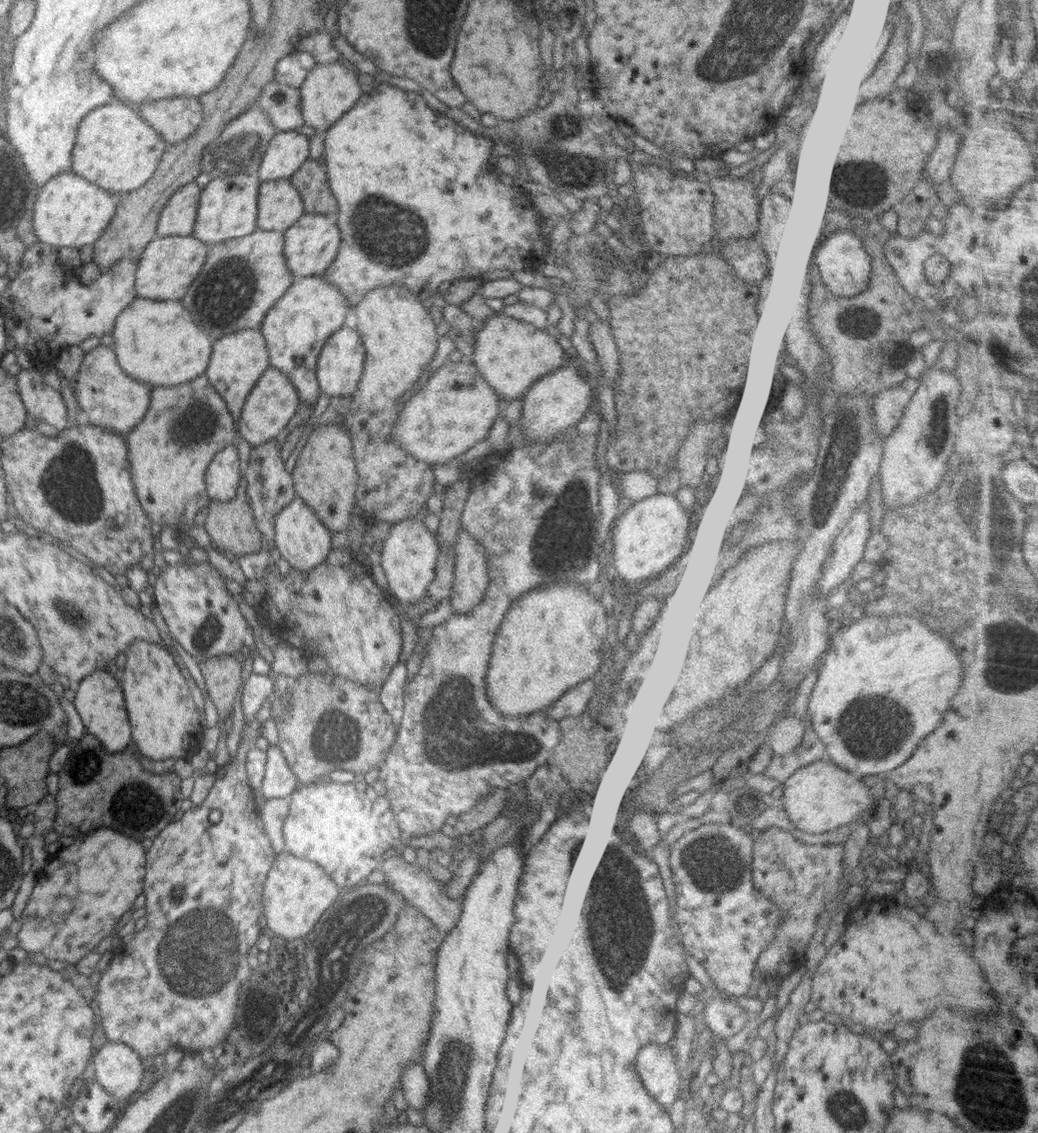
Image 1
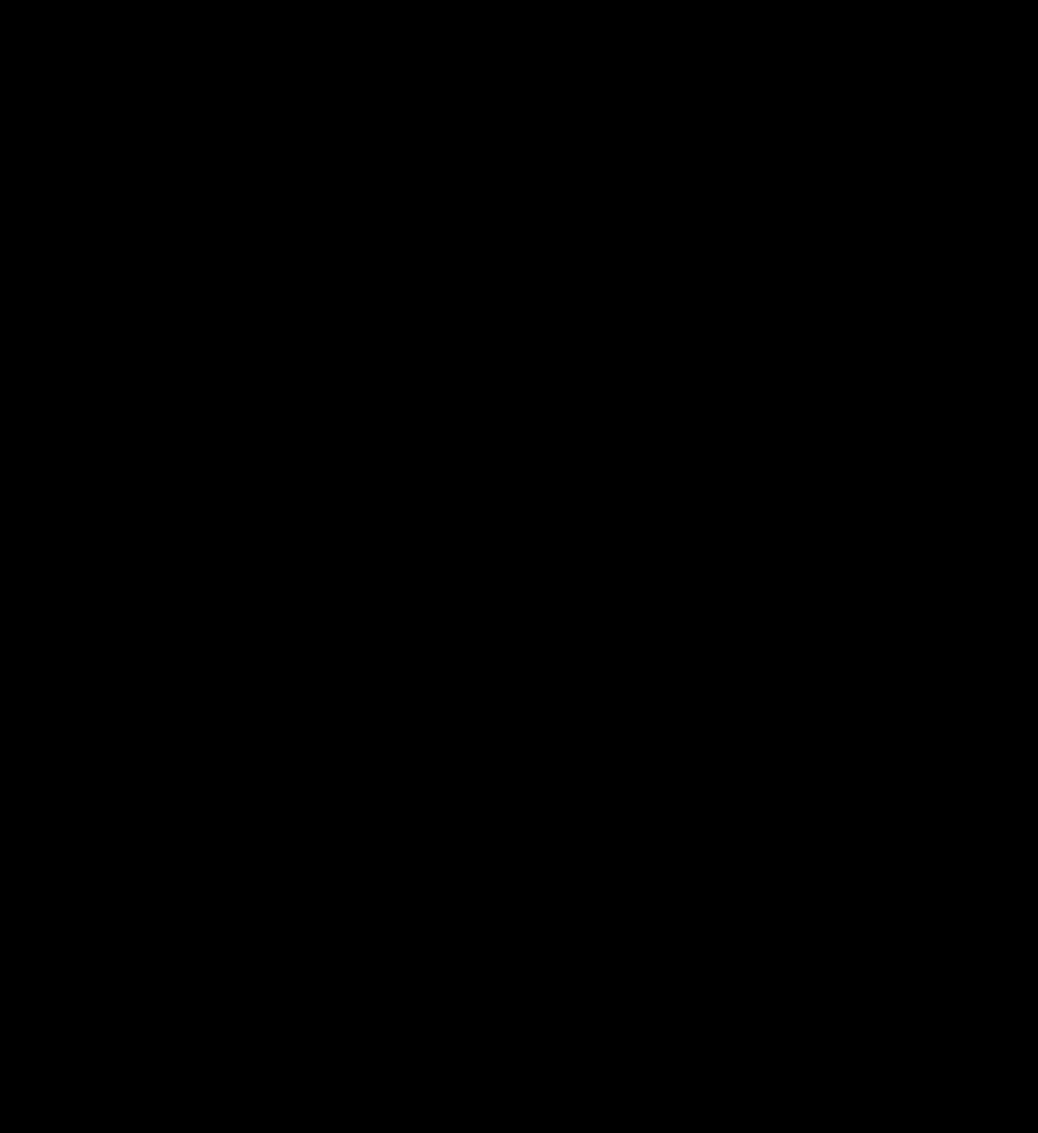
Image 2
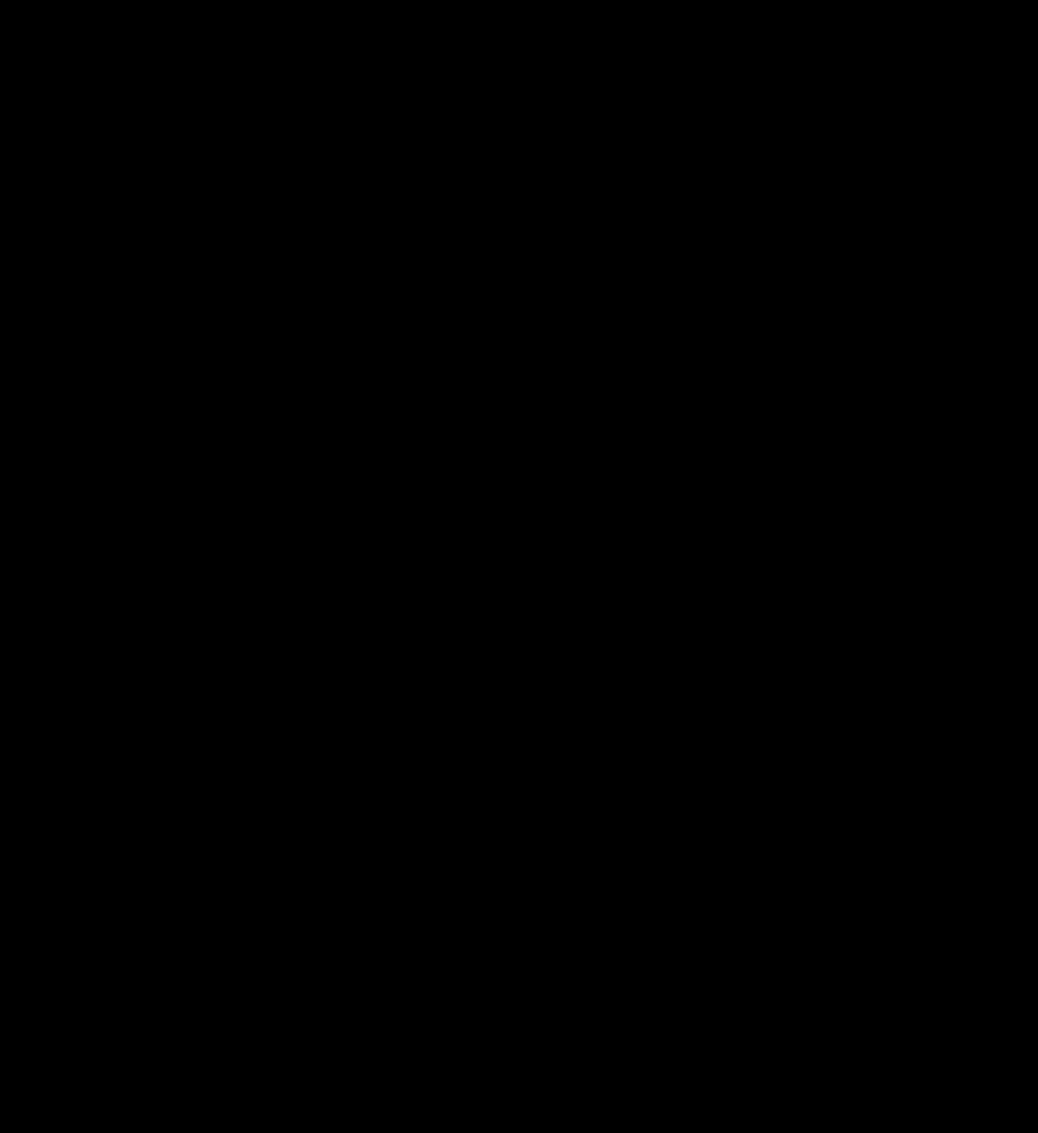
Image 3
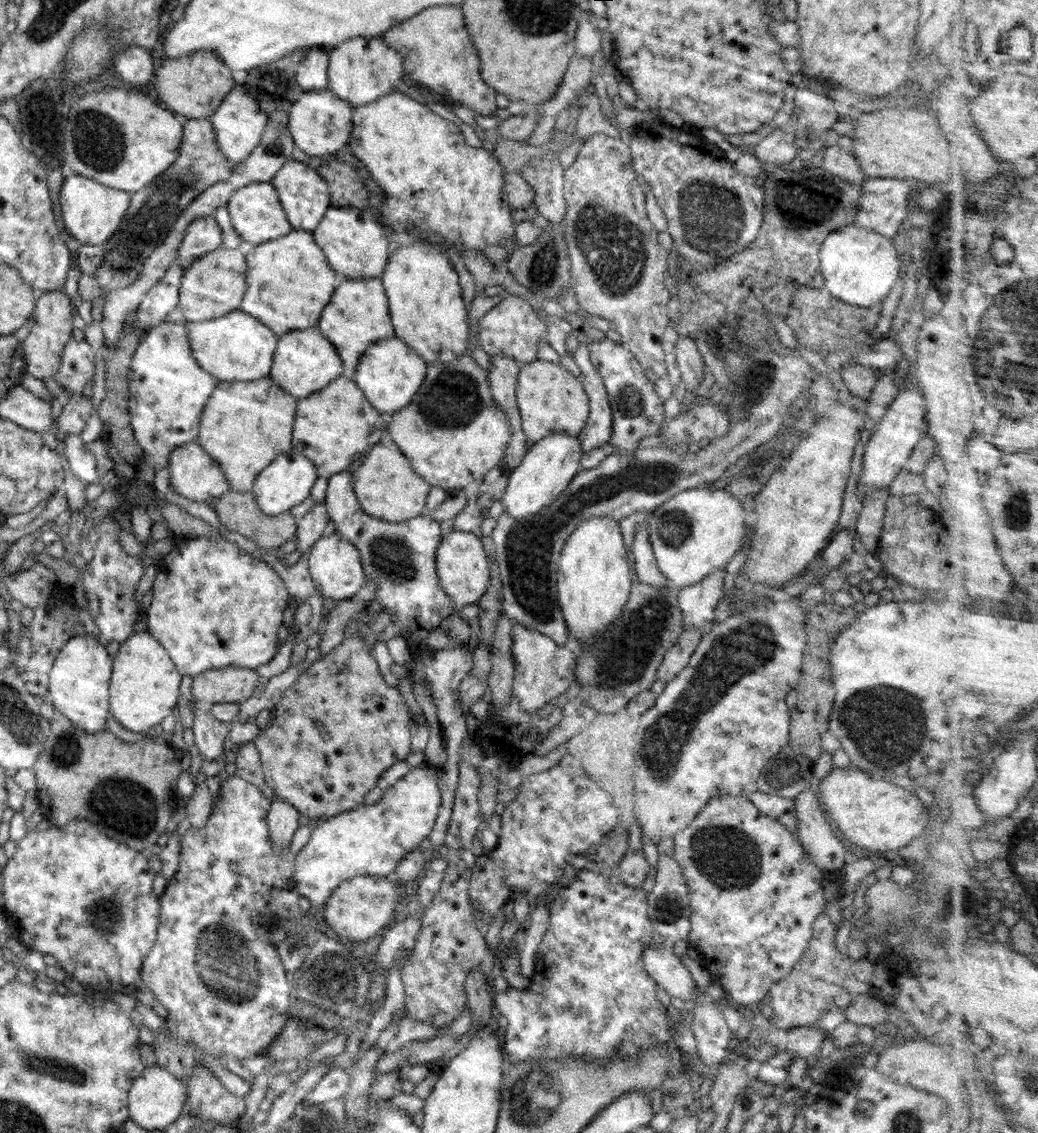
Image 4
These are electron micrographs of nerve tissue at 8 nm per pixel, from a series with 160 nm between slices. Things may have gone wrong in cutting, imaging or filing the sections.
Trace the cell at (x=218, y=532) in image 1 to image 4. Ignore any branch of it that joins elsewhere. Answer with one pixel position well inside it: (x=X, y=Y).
(x=239, y=512)

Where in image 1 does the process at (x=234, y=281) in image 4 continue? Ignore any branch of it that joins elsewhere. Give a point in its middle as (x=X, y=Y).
(x=169, y=267)

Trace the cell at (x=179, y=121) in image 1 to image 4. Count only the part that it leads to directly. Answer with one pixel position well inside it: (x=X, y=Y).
(x=193, y=86)

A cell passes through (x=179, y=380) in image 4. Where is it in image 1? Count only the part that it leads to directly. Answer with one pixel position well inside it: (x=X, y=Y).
(x=107, y=398)

